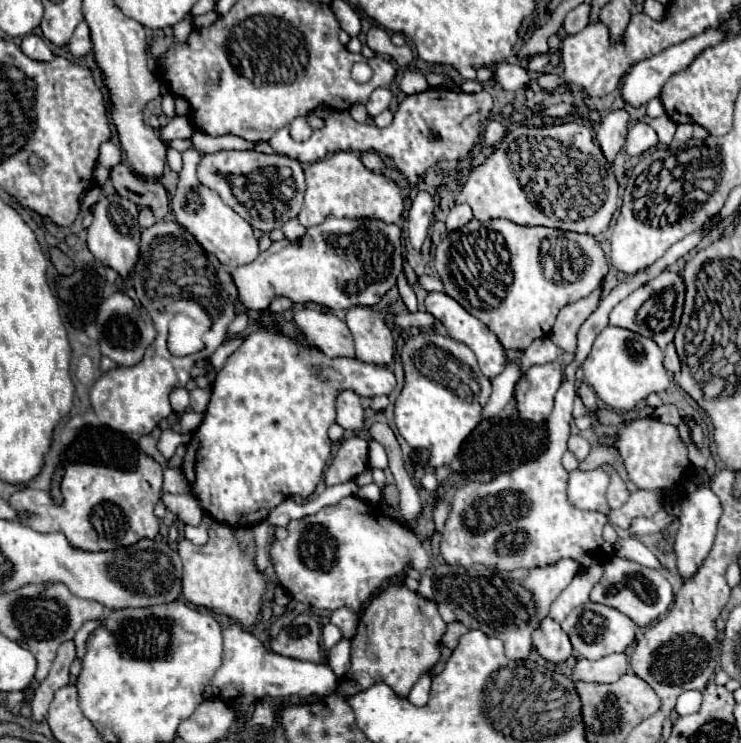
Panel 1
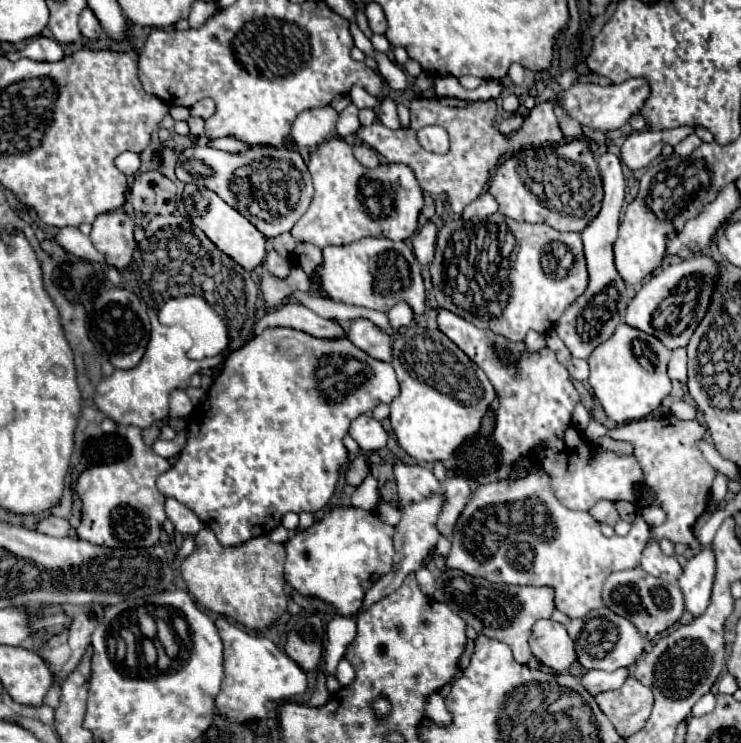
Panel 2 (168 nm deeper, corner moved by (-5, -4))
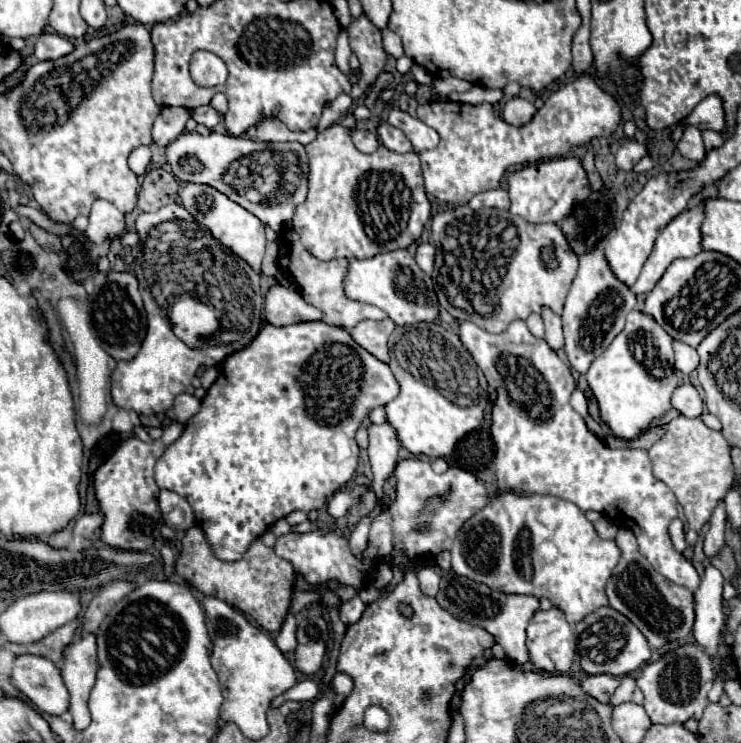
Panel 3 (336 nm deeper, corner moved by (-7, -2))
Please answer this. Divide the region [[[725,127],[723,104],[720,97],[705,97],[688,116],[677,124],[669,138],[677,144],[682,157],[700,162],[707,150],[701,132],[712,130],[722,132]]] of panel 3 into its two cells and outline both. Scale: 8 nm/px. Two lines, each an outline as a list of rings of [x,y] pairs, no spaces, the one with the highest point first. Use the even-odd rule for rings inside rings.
[[[709,96],[700,101],[696,108],[683,121],[680,121],[680,124],[677,124],[669,138],[678,144],[684,129],[689,126],[696,126],[700,132],[704,132],[704,130],[722,132],[725,127],[725,116],[720,97]]]
[[[696,126],[684,129],[682,138],[677,144],[677,150],[682,157],[695,162],[700,162],[706,156],[707,150],[702,140],[701,132]]]

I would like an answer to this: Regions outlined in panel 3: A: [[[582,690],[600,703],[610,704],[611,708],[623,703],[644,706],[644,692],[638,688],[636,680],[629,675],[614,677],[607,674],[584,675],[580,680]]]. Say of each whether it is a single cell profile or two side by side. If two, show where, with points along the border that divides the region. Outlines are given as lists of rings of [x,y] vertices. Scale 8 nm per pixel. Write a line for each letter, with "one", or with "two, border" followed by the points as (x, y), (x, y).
A: two, border (620, 678), (619, 684), (609, 697), (609, 703)

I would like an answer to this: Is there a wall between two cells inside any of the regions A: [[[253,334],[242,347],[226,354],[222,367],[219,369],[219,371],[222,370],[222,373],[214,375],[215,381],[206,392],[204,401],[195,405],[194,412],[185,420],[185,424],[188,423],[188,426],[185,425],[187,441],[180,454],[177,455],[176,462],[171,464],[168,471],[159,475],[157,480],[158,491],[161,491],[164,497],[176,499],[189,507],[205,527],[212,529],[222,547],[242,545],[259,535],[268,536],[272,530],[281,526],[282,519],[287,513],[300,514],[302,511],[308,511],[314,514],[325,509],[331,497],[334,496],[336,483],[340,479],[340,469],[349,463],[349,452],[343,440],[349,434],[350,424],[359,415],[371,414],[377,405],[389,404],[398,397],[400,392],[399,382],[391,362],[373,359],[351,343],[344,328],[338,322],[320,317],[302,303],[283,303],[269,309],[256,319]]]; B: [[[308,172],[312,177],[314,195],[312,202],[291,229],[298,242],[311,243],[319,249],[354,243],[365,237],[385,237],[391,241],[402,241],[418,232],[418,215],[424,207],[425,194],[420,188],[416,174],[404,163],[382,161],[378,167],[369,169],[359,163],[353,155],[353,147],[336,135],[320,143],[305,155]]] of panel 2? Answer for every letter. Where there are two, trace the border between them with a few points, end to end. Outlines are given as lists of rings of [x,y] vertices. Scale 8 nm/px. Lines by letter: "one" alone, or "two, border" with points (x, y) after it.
A: two, border (254, 335), (264, 328), (275, 326), (288, 326), (313, 336), (326, 338), (345, 335)
B: one

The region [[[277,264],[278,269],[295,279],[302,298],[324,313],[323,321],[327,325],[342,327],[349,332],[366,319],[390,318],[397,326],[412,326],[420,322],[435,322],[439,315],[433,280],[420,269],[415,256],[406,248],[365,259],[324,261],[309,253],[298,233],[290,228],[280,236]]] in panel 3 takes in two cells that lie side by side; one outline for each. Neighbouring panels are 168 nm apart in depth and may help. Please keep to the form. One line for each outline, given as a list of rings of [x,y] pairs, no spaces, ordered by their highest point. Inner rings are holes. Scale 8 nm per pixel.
[[[294,228],[285,230],[284,234],[280,236],[277,264],[278,269],[284,270],[289,277],[295,279],[297,289],[299,289],[302,298],[324,313],[323,321],[327,325],[342,327],[350,332],[360,321],[388,318],[388,315],[383,309],[375,305],[359,303],[359,301],[349,299],[344,294],[343,281],[348,268],[347,259],[338,258],[324,261],[314,257],[302,245],[302,241],[300,241],[300,237],[294,231]]]
[[[406,248],[380,253],[365,259],[349,258],[344,276],[344,294],[354,301],[383,309],[397,326],[435,322],[440,309],[431,276],[424,273]]]

